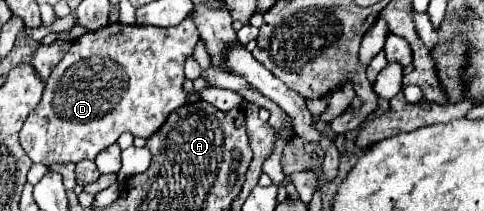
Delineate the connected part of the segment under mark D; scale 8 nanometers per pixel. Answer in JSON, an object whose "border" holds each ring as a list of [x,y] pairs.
{"border":[[[191,17],[167,29],[113,23],[97,31],[87,31],[73,41],[69,53],[57,63],[57,67],[49,75],[37,109],[27,117],[19,133],[21,147],[35,163],[49,165],[95,159],[97,153],[107,145],[113,145],[123,131],[148,139],[165,123],[173,109],[185,105],[191,99],[191,95],[183,89],[183,63],[187,55],[193,55],[197,39],[199,33]]]}

